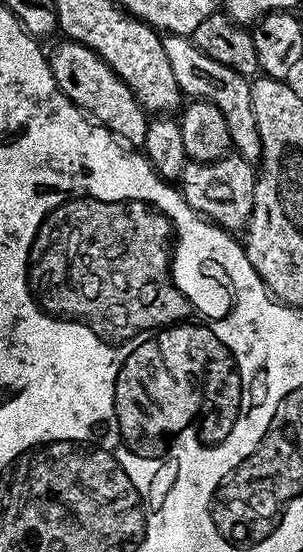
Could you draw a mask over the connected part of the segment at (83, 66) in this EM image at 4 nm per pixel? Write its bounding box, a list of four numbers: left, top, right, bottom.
[47,39,150,146]

